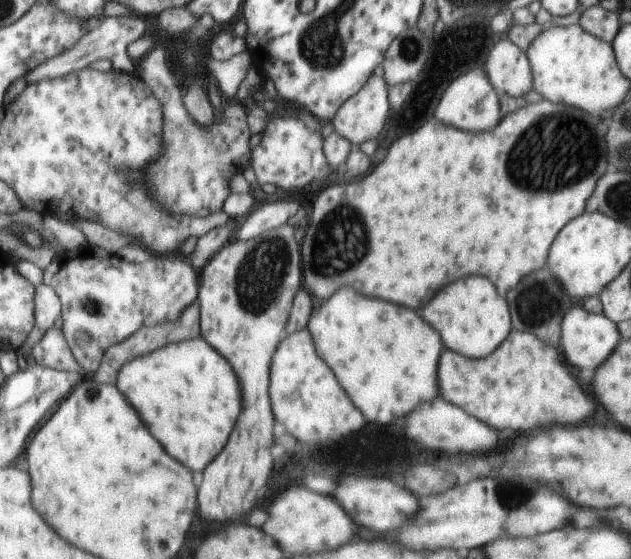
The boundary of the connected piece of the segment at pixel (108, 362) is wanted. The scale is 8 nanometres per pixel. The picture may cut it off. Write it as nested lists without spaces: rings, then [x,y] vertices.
[[[198,301],[191,304],[190,309],[179,320],[166,324],[156,324],[156,326],[142,327],[135,335],[109,348],[107,354],[103,356],[103,364],[92,375],[100,384],[114,384],[118,382],[120,368],[130,360],[138,359],[140,356],[146,356],[159,348],[185,341],[194,336],[201,336],[201,306]]]

